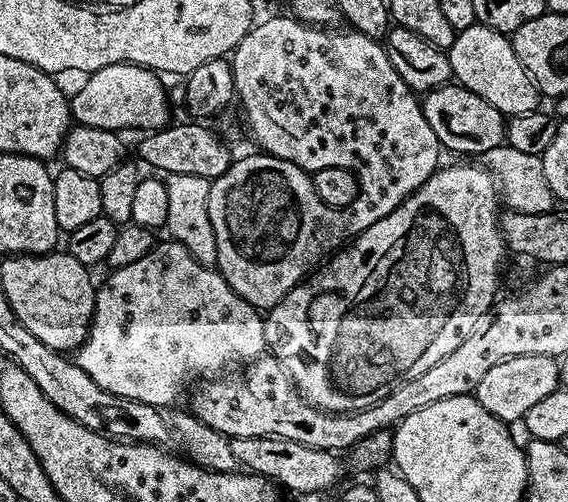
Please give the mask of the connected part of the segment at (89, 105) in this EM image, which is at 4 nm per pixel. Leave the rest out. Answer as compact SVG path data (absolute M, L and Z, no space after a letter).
M116 63L92 72L86 88L70 100L70 116L80 125L104 131L139 129L148 133L168 126L172 120L169 99L162 79L148 67Z

